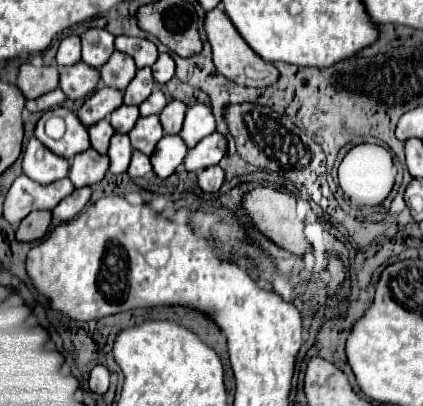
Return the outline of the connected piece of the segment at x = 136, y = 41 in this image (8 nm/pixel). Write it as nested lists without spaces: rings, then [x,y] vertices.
[[[117,36],[115,38],[115,48],[119,52],[125,52],[129,54],[137,68],[143,68],[143,66],[153,66],[159,52],[157,52],[157,46],[151,42],[151,40],[145,40],[145,38],[129,38],[129,36]]]

